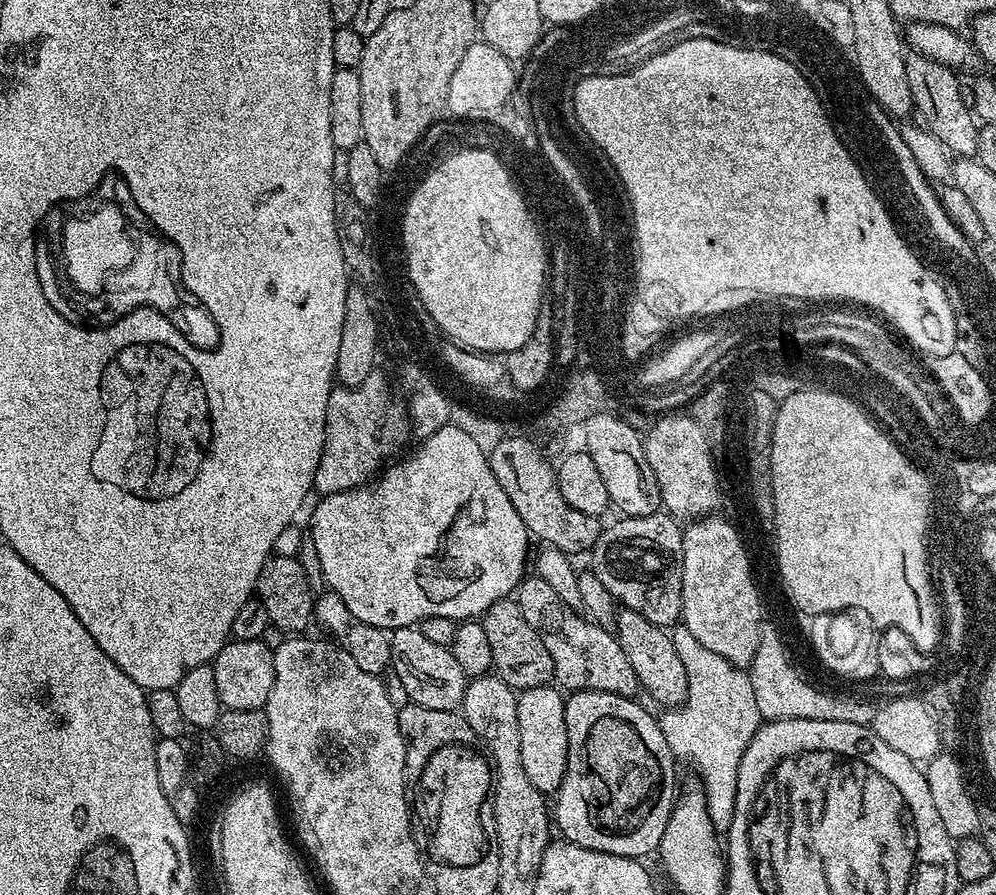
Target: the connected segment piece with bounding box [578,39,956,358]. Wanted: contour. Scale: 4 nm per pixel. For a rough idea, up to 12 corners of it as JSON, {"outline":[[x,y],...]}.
{"outline":[[682,41],[584,80],[644,301],[952,312],[799,70]]}

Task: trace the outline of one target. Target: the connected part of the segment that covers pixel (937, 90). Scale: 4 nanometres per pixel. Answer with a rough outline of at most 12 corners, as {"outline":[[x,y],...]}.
{"outline":[[923,54],[906,82],[923,123],[960,158],[980,128],[961,77]]}

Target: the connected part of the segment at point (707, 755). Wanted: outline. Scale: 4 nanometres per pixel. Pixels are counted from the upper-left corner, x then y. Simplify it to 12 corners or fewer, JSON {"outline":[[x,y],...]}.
{"outline":[[670,635],[688,696],[659,717],[700,775],[712,825],[734,818],[742,754],[762,723],[752,677]]}

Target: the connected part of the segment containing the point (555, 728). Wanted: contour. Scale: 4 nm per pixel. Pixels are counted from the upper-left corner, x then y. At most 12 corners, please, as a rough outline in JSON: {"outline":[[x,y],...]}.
{"outline":[[552,684],[516,698],[518,750],[534,790],[566,774],[565,693]]}

